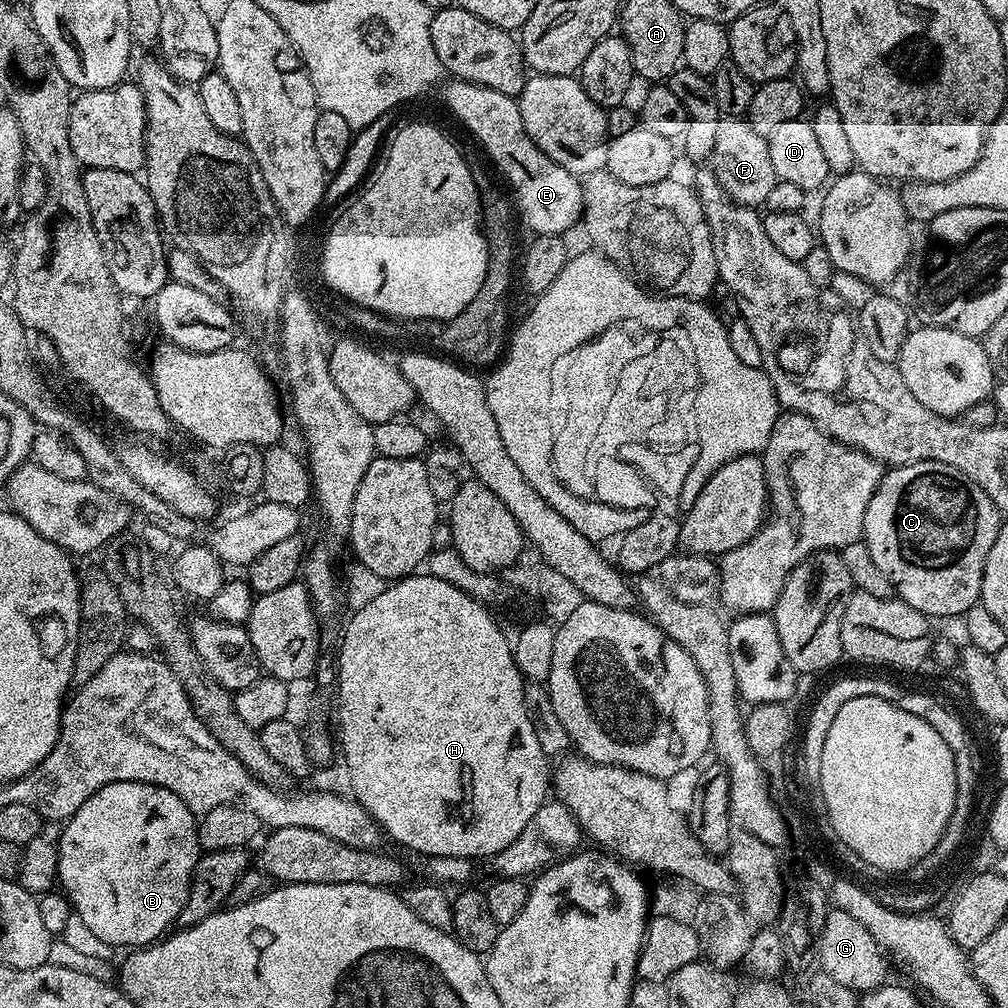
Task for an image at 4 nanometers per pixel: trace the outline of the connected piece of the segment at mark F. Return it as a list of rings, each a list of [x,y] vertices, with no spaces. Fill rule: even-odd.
[[[724,118],[719,121],[710,157],[710,171],[718,178],[725,194],[736,204],[747,208],[759,209],[767,205],[770,190],[774,190],[777,182],[774,165],[770,162],[767,135],[754,130],[754,126],[744,118]]]

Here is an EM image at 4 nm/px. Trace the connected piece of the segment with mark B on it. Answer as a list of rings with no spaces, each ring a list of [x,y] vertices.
[[[114,782],[102,786],[102,790],[98,790],[90,798],[86,798],[86,802],[82,802],[79,810],[63,825],[64,833],[58,836],[58,847],[60,849],[58,854],[58,884],[72,904],[75,919],[77,921],[81,920],[104,944],[147,946],[159,941],[179,921],[182,906],[186,906],[186,898],[190,894],[192,871],[202,855],[200,839],[196,833],[197,823],[197,813],[191,812],[186,806],[186,802],[182,802],[182,798],[178,798],[178,794],[170,794],[170,790],[159,788],[153,784]]]

